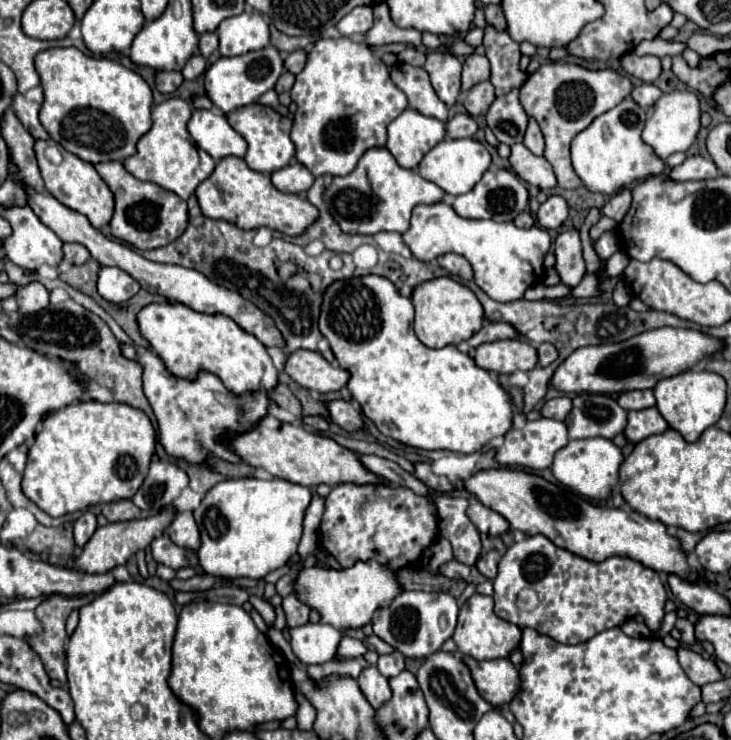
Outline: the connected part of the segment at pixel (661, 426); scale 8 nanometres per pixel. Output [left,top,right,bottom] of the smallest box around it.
[624,407,668,443]

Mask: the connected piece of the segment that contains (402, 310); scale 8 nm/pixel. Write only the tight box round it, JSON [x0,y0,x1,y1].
[320,275,514,455]

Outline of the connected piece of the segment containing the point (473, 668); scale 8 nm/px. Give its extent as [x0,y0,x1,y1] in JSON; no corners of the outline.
[462,655,520,707]

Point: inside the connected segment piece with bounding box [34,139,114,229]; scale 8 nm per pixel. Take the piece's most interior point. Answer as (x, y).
(75, 183)

